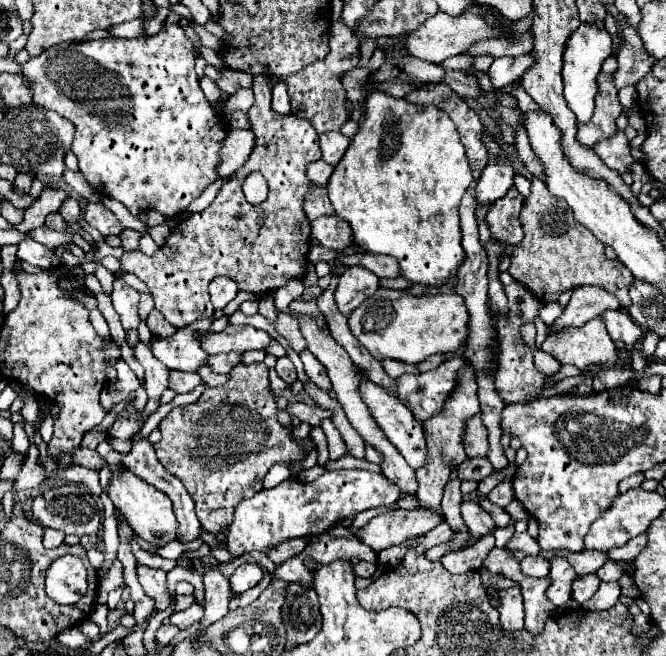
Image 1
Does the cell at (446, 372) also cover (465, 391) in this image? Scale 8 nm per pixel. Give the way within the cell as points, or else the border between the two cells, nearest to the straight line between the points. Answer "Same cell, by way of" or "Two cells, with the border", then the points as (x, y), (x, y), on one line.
Two cells, with the border (422, 422), (433, 418), (443, 411), (447, 399), (454, 393), (455, 387), (458, 385), (458, 372), (463, 367), (466, 367), (468, 363)

